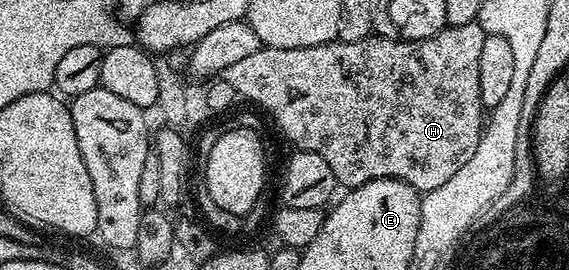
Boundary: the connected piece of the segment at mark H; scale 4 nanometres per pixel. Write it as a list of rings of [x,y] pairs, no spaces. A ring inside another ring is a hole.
[[[467,23],[457,27],[444,27],[438,34],[429,39],[416,41],[401,41],[396,37],[369,37],[362,41],[350,41],[349,43],[327,43],[325,47],[303,47],[302,49],[282,49],[274,51],[271,49],[261,49],[250,53],[250,57],[242,57],[238,65],[230,65],[222,72],[223,78],[234,87],[237,96],[249,99],[252,103],[257,103],[264,111],[269,111],[276,118],[276,123],[280,126],[280,131],[293,144],[293,148],[310,153],[318,153],[318,157],[326,160],[326,165],[334,169],[334,177],[341,188],[351,189],[366,185],[372,179],[401,179],[406,181],[421,193],[438,189],[438,185],[446,185],[466,161],[470,161],[470,156],[474,154],[474,149],[478,149],[480,134],[484,132],[486,122],[486,109],[480,100],[478,93],[478,69],[480,68],[480,58],[482,57],[482,41],[485,33],[480,28],[480,24]]]

